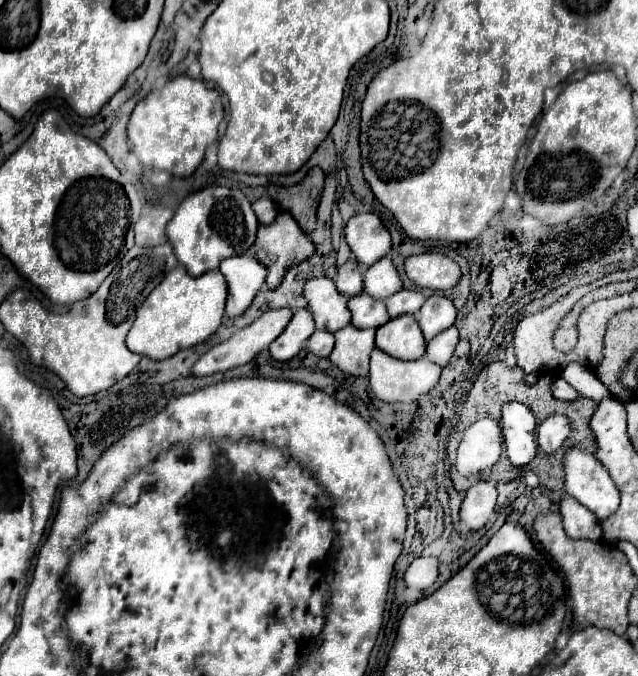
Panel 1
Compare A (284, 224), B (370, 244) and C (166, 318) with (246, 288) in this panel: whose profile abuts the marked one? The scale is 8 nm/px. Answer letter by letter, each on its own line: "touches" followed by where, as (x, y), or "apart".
A: touches (260, 263)
B: apart
C: touches (226, 289)

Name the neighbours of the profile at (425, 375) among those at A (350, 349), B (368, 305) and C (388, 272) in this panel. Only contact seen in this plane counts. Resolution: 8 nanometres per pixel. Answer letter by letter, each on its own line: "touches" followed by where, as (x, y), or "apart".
A: touches (369, 362)
B: apart
C: apart

